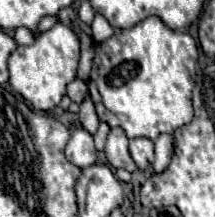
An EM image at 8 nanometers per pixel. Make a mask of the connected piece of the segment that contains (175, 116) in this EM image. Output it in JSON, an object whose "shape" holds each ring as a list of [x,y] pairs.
{"shape":[[[149,16],[137,26],[129,30],[115,30],[115,34],[99,44],[95,44],[95,60],[93,60],[93,74],[103,104],[111,110],[125,130],[127,138],[151,138],[155,140],[159,134],[175,132],[179,126],[191,122],[193,106],[191,106],[191,92],[195,86],[197,76],[197,42],[187,32],[175,32],[163,24],[159,16]]]}

